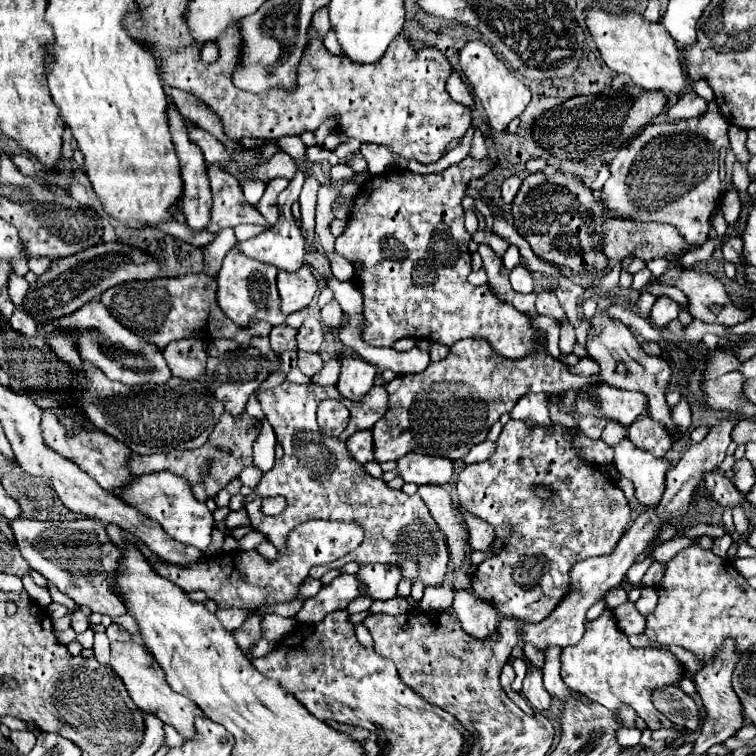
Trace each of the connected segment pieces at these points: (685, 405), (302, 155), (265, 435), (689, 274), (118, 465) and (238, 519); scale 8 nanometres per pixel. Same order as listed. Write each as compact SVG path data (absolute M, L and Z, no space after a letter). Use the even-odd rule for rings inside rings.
M682 397L682 399L676 403L676 407L672 409L672 419L674 419L674 423L678 425L680 433L684 433L684 431L686 431L686 425L690 425L690 421L692 421L692 409L690 409L688 397Z
M284 136L278 139L275 145L280 151L287 153L290 157L294 157L298 163L308 163L308 157L306 157L306 145L302 143L300 137Z
M262 419L260 437L254 443L254 467L258 467L262 473L272 469L274 465L274 445L276 445L274 429L266 419Z
M680 253L680 255L668 255L668 257L666 257L666 259L670 261L670 265L668 265L668 269L664 271L664 275L660 277L660 281L662 281L664 285L678 287L678 289L686 295L692 317L696 317L696 319L700 319L700 321L706 321L706 323L720 323L720 325L726 325L726 327L734 327L734 325L750 319L750 311L748 311L748 309L738 309L736 305L732 305L732 299L730 299L730 295L726 293L726 289L724 289L724 285L722 285L720 279L712 277L710 273L706 273L706 271L702 271L702 269L698 269L698 267L686 269L686 267L678 265L676 261L678 261L680 257L682 257L682 253ZM712 305L718 305L720 311L714 313L714 311L710 309Z
M46 411L42 415L42 435L48 447L52 447L54 451L58 451L60 455L64 455L66 459L74 461L76 465L80 465L90 477L96 479L96 483L102 485L102 489L106 491L116 491L116 489L124 489L124 485L128 485L128 481L134 481L134 475L128 469L128 461L130 461L130 447L116 441L114 437L102 433L102 431L80 431L76 433L72 439L68 439L66 429L58 423L56 415L52 411Z
M242 509L239 511L231 511L225 522L229 528L234 528L240 525L249 524L250 520L246 510Z

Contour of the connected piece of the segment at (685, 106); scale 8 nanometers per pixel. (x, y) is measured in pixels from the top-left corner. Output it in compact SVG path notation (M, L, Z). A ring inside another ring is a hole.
M690 91L690 93L684 93L674 107L670 107L668 119L670 121L678 121L678 119L700 117L702 113L706 113L706 107L708 107L708 101L704 101L700 95Z

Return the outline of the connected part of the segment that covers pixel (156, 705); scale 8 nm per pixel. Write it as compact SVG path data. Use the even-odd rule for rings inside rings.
M116 641L116 643L112 643L110 665L116 671L116 675L120 675L120 679L124 681L124 685L126 685L132 701L138 705L138 709L154 713L166 725L172 725L184 737L184 741L192 739L194 719L204 717L204 713L200 711L200 707L194 701L188 701L188 697L184 697L180 693L174 693L170 689L170 685L164 679L164 671L160 669L160 665L152 657L152 653L148 653L146 647L134 643L134 641L128 641L128 643L118 643Z

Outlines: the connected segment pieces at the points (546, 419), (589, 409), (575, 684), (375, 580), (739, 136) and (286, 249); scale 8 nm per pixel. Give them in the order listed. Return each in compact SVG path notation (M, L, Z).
M530 393L530 395L524 395L524 399L520 399L514 409L510 411L510 419L526 419L526 417L532 417L542 429L546 431L552 431L552 419L548 415L548 407L546 407L546 395L542 393Z
M600 383L594 389L582 389L576 391L576 401L574 401L574 413L572 415L598 415L608 421L616 421L622 424L628 432L628 427L646 413L646 397L636 391L622 391L610 385Z
M606 609L598 619L586 623L586 633L582 641L574 647L566 647L560 653L562 681L588 699L608 707L618 709L622 703L630 705L638 717L642 717L648 729L675 728L684 731L662 713L654 709L650 697L654 689L674 685L684 679L684 665L666 649L636 649L628 643L626 635L618 629L614 621L614 611Z
M368 563L368 565L362 565L362 567L358 569L356 577L358 577L360 585L368 587L368 593L364 593L364 595L368 595L368 597L370 597L370 599L374 599L374 601L376 601L376 599L386 601L386 599L396 597L396 587L398 587L398 583L400 583L400 567L396 567L396 565Z
M730 125L730 143L732 143L732 151L736 153L736 159L740 159L744 163L744 131L740 127Z
M290 207L280 213L280 219L274 227L240 243L238 247L246 257L252 257L260 263L270 263L288 273L294 273L304 265L304 239L290 213Z

